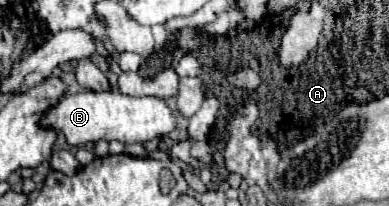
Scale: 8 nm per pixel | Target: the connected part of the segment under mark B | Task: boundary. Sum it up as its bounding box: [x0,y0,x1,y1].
[43,91,177,145]

